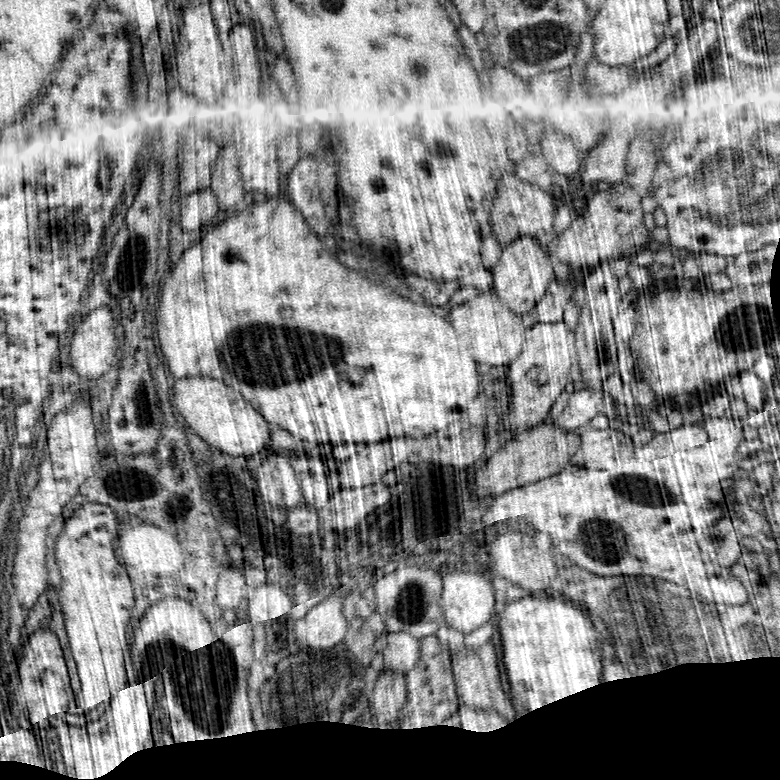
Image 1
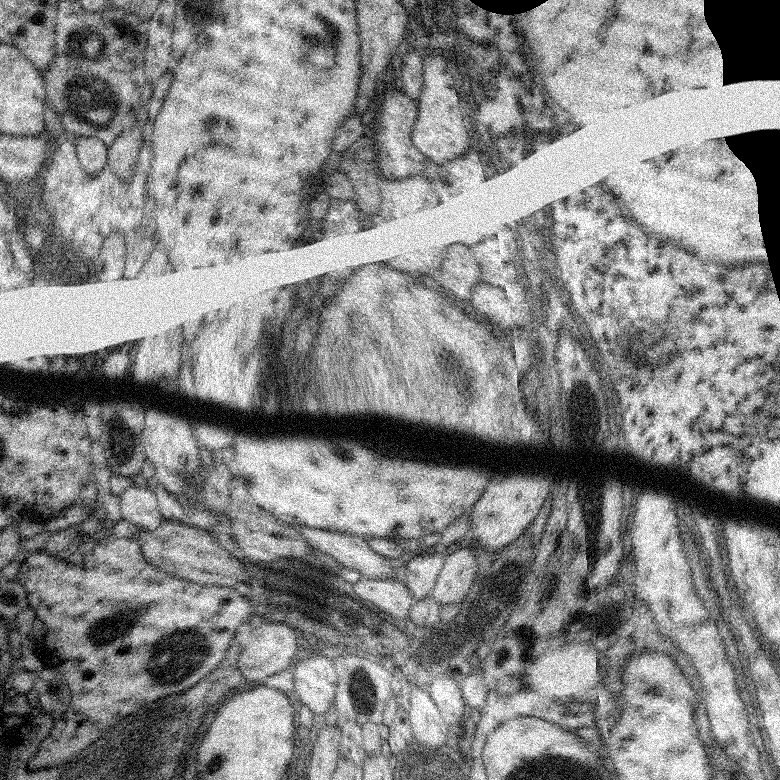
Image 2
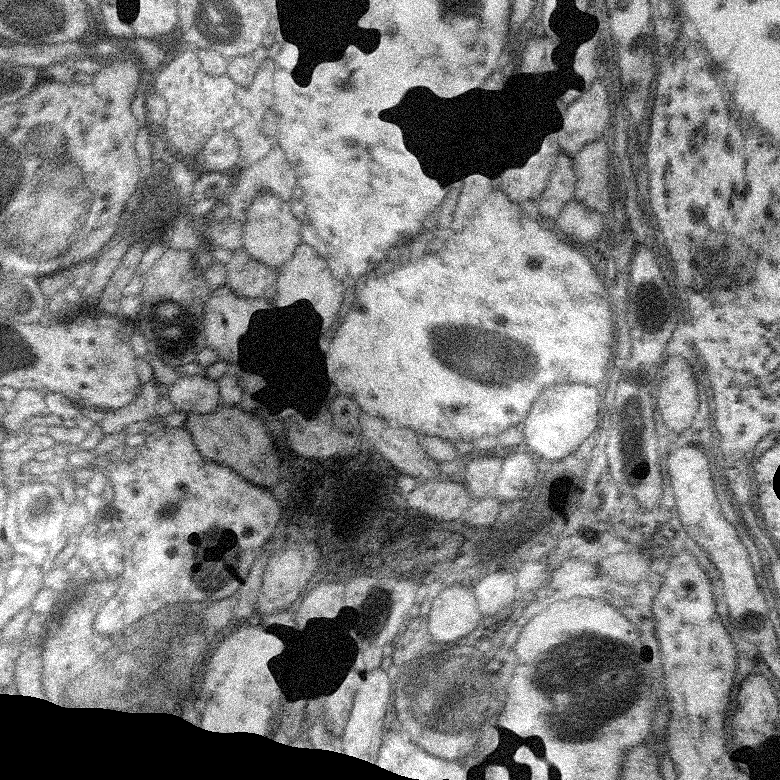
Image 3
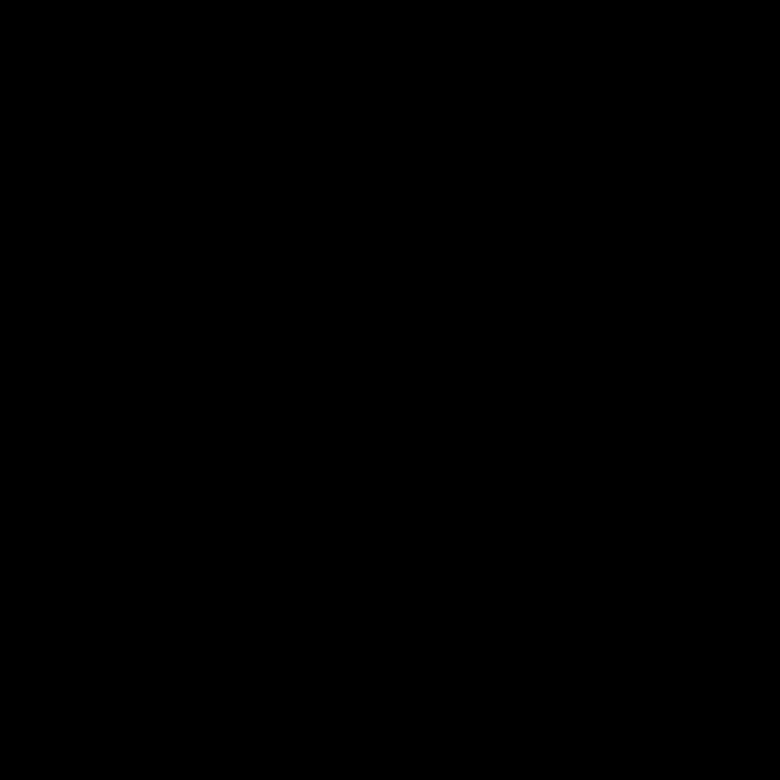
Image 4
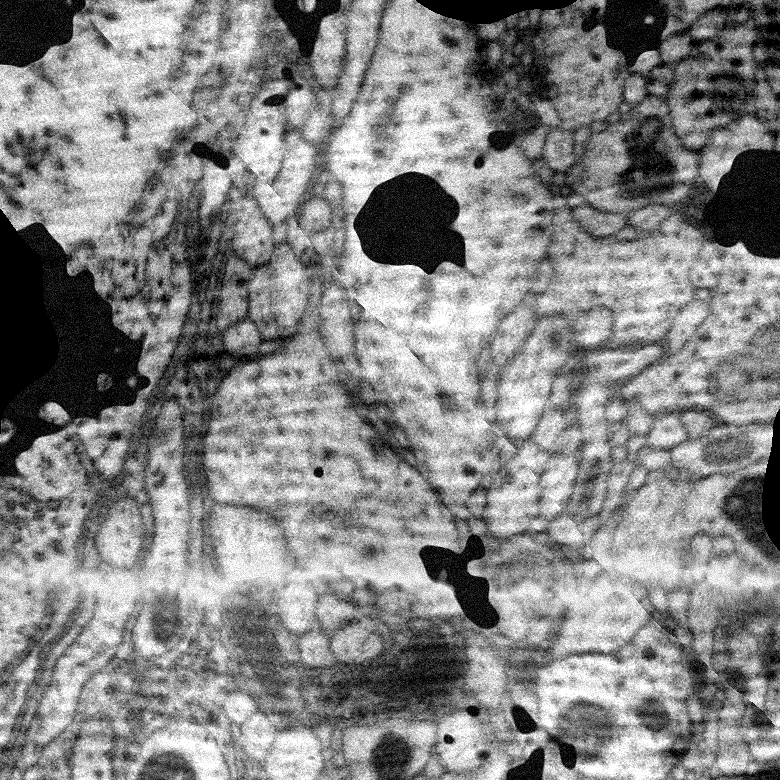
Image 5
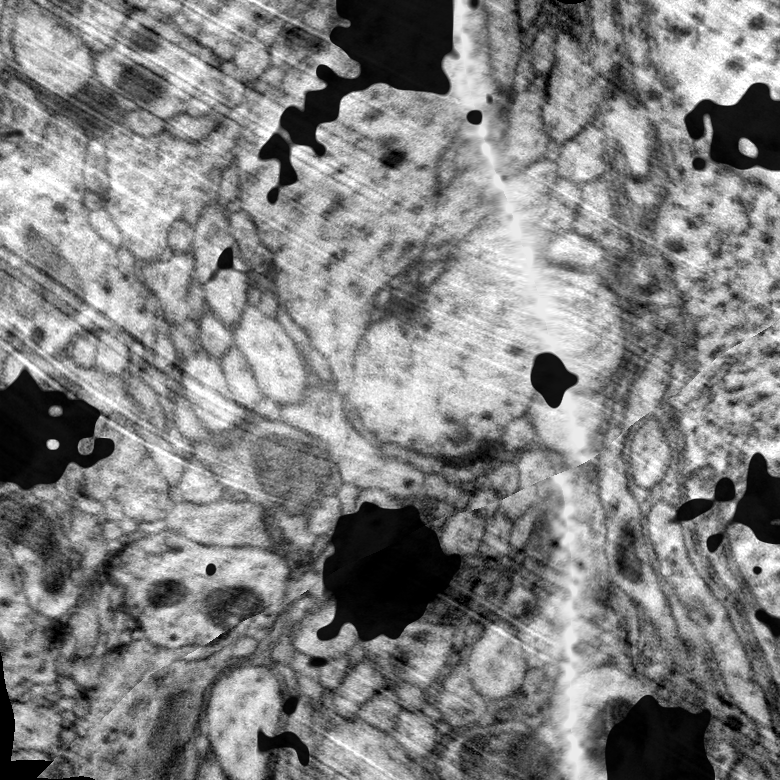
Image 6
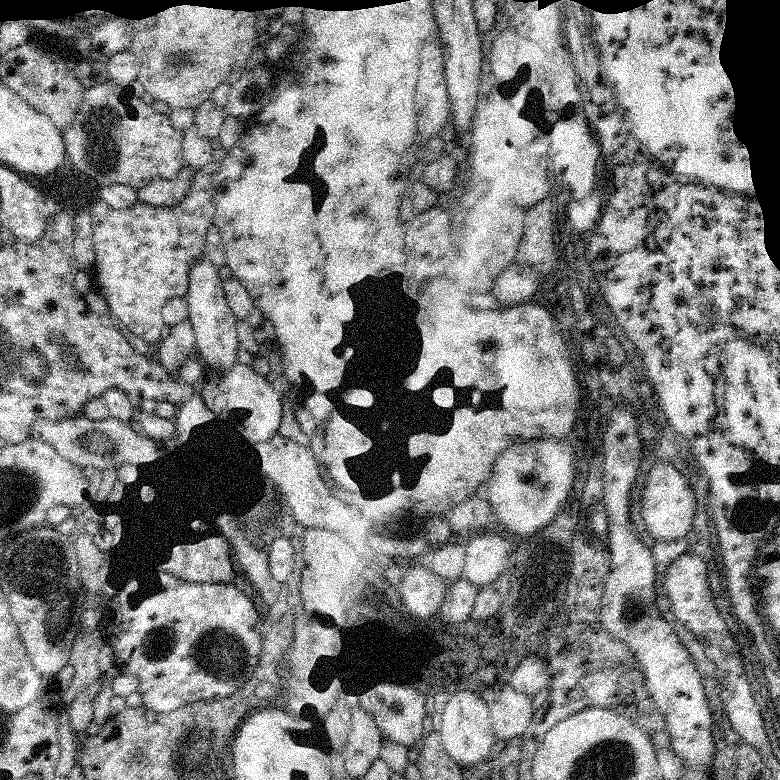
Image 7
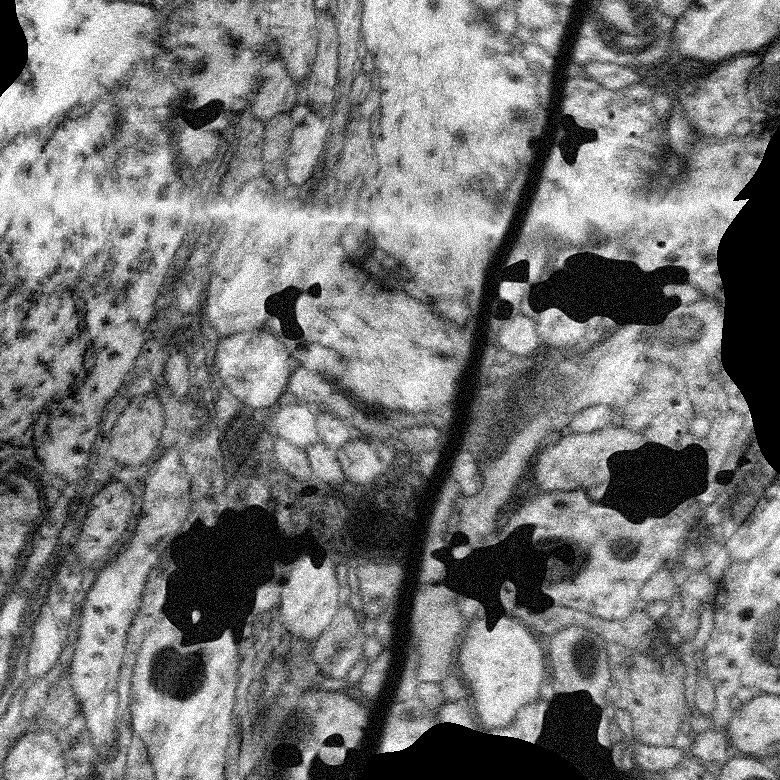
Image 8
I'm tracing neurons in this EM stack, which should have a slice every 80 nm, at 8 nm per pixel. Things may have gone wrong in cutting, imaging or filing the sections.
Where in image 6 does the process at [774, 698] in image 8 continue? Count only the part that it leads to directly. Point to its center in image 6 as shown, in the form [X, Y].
[21, 725]

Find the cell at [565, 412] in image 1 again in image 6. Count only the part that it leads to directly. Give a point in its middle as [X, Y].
[199, 487]

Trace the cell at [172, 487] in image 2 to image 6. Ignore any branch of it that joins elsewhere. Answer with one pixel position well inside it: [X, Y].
[204, 383]

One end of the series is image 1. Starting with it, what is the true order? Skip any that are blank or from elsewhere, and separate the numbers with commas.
1, 2, 3, 5, 6, 7, 8

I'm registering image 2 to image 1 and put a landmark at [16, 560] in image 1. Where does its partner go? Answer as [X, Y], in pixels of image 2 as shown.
[742, 700]

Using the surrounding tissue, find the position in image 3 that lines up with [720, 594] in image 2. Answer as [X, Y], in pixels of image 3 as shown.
[749, 518]

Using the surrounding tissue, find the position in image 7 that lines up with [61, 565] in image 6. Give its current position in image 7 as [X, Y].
[65, 615]

